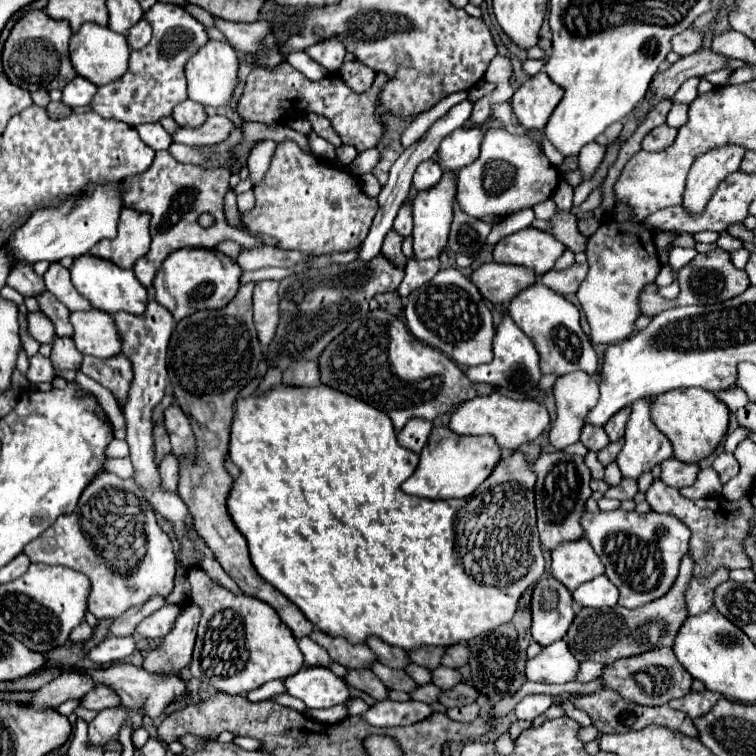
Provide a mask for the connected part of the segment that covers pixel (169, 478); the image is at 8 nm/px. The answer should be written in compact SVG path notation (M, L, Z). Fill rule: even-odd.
M172 452L166 454L164 460L160 462L160 476L162 476L164 486L168 490L176 490L178 478L180 478L180 462L178 462L178 458Z

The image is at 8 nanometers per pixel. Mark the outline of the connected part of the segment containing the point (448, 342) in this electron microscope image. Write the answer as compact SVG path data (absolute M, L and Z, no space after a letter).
M440 270L428 284L416 288L408 296L404 316L410 332L420 342L438 348L456 364L478 366L492 360L492 336L496 334L492 314L486 308L478 288L460 270Z

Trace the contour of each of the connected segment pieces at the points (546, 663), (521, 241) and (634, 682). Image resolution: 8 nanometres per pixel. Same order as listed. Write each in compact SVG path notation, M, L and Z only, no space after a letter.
M558 640L542 652L526 662L526 678L532 682L546 682L546 684L566 684L576 682L580 662L572 656L568 644Z
M524 228L502 238L494 246L494 262L518 264L536 272L536 278L552 270L554 262L564 254L564 244L550 232L538 228Z
M658 648L658 650L638 654L638 656L620 658L604 670L602 678L604 678L606 688L616 690L622 698L632 700L642 706L660 706L674 698L682 698L690 692L690 684L694 680L686 672L686 668L676 660L670 648Z

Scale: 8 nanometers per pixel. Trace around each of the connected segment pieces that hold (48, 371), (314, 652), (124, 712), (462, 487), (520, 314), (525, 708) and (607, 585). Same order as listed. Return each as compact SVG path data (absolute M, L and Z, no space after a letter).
M36 354L30 358L30 370L28 370L28 382L40 384L40 382L52 382L54 380L54 368L50 358L44 358L42 354Z
M310 637L297 639L297 644L304 655L304 660L307 665L322 665L327 666L332 662L331 657L326 650L313 642Z
M122 704L116 708L108 708L102 710L90 724L88 724L88 740L90 744L100 744L104 746L106 742L118 738L118 730L122 726L122 722L130 720L132 722L132 730L142 726L142 716L124 708Z
M434 428L420 454L420 464L414 474L402 484L402 490L420 498L466 498L494 470L500 460L500 448L492 436L460 436L450 428Z
M536 280L532 286L524 288L516 298L512 298L512 302L508 304L508 316L534 342L540 354L540 364L544 368L544 374L556 372L564 376L572 370L584 370L586 374L596 374L598 358L588 336L580 328L578 308L564 296L548 290L544 284L540 284L540 280Z
M530 694L530 696L526 696L526 698L522 698L518 702L518 706L516 706L516 718L532 722L540 714L544 714L550 708L552 702L554 702L554 698L550 694Z
M602 574L590 582L580 584L580 588L572 592L572 596L580 606L610 608L610 606L616 606L618 602L618 588Z

